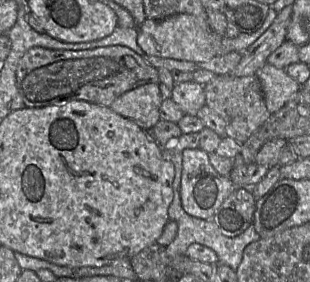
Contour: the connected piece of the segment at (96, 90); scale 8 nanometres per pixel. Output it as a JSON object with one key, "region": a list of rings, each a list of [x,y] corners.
{"region":[[[105,46],[88,50],[29,49],[19,60],[16,87],[25,107],[40,108],[82,100],[110,105],[122,94],[148,83],[160,83],[158,71],[132,49]]]}

